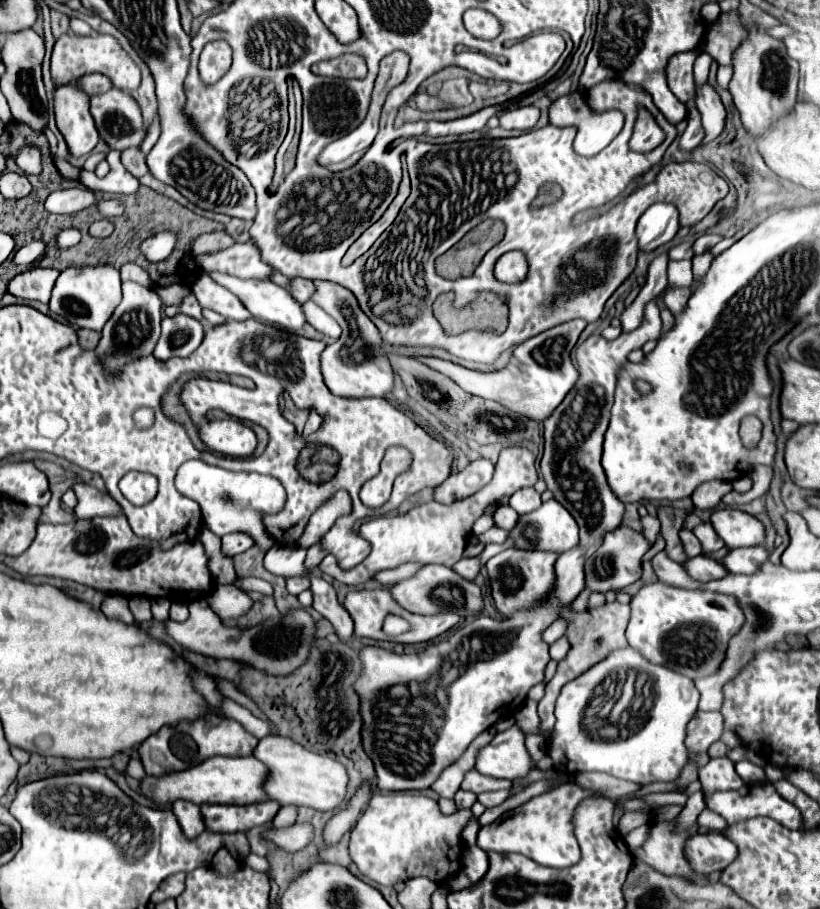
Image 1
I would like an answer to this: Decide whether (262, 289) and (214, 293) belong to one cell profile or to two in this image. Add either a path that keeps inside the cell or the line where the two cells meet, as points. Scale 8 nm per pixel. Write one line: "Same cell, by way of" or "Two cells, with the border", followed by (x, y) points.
Two cells, with the border (200, 274), (208, 275), (216, 284), (220, 284), (220, 286), (235, 294), (246, 307), (246, 310), (252, 314), (252, 318)

